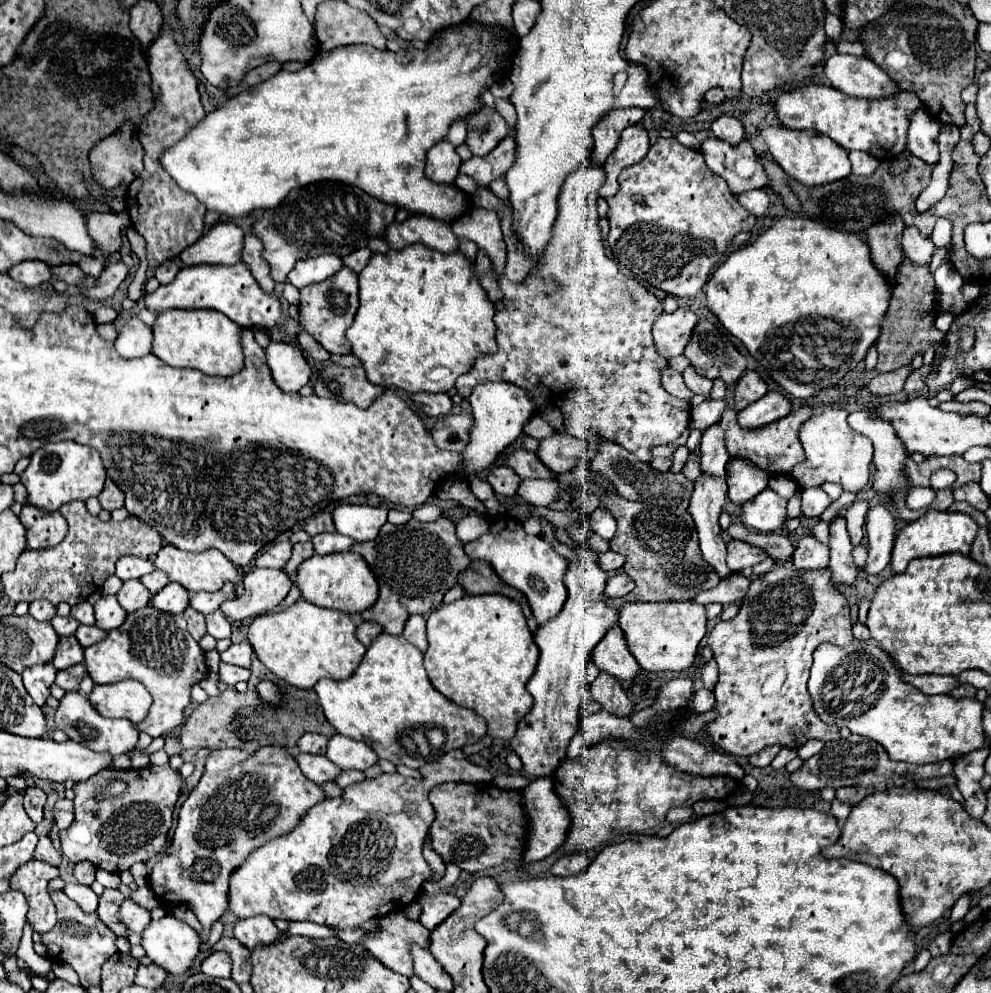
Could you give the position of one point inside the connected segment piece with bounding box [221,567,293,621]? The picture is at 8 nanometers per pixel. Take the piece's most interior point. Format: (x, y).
(264, 588)

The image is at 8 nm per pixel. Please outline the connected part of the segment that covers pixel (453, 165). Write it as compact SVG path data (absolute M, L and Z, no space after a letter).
M441 139L427 151L425 175L435 183L451 185L459 173L459 165L461 157L457 155L455 147L447 139Z

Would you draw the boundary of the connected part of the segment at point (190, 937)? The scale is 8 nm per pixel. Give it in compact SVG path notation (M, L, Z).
M173 915L151 921L141 933L141 945L147 957L171 975L183 975L201 947L197 931Z

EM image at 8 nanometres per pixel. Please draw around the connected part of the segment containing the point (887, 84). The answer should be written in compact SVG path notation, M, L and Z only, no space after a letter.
M833 55L825 61L825 77L829 83L851 97L881 99L899 93L899 87L867 57Z

